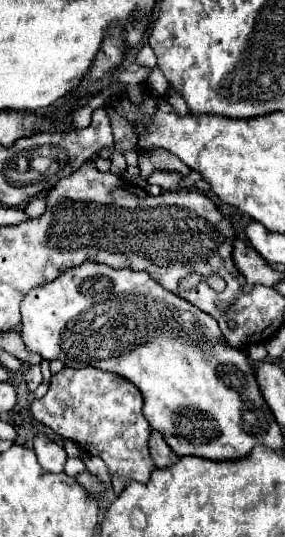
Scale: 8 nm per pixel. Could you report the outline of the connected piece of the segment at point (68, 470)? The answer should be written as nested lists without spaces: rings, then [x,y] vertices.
[[[80,457],[66,461],[66,467],[64,467],[64,473],[66,473],[66,475],[76,477],[76,475],[80,475],[80,473],[84,473],[84,471],[86,471],[86,465],[84,465],[84,461],[82,461]]]

